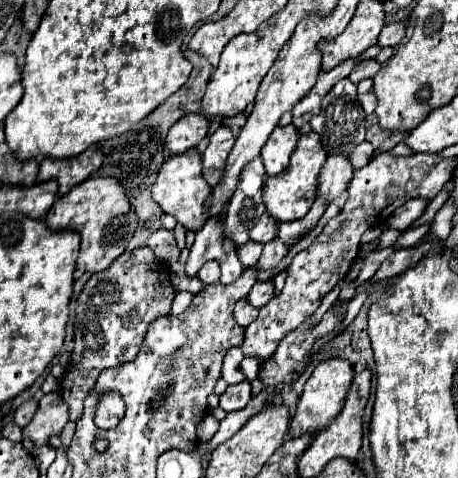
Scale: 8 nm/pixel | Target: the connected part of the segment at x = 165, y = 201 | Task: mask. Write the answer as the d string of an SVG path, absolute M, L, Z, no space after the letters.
M188 149L186 153L168 157L158 171L156 183L152 185L152 199L162 207L164 213L174 215L176 221L190 231L196 231L200 225L204 225L206 221L204 205L210 193L212 193L212 187L204 183L204 177L202 177L202 155L196 149Z

